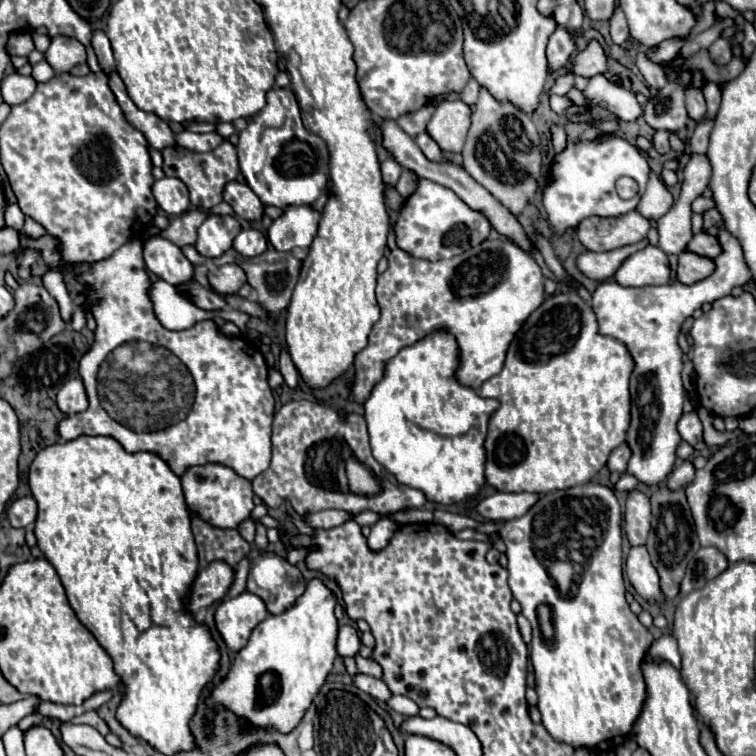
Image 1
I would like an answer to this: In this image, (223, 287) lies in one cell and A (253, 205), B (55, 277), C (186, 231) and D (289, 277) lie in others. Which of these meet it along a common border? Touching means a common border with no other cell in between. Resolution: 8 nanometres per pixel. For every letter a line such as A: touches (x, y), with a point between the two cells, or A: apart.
A: apart
B: apart
C: apart
D: touches (235, 264)

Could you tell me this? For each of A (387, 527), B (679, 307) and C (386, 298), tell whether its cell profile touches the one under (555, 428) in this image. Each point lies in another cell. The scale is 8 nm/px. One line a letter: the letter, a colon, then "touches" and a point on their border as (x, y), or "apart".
A: apart
B: touches (632, 361)
C: touches (509, 345)

